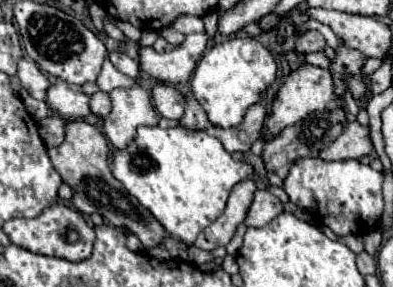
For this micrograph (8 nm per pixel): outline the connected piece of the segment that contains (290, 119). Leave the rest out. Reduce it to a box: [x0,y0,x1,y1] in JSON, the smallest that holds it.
[265,64,345,140]

